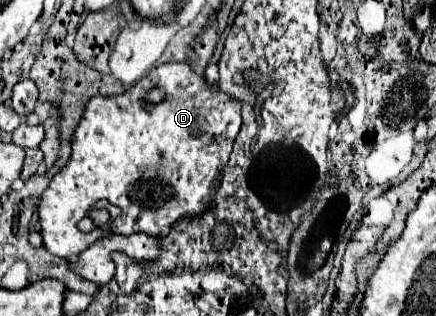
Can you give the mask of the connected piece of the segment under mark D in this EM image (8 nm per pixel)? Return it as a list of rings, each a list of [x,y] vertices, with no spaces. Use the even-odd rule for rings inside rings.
[[[188,62],[160,64],[124,94],[92,98],[76,128],[70,162],[52,178],[40,198],[40,232],[46,250],[60,258],[68,258],[80,254],[98,238],[104,238],[106,232],[102,228],[94,228],[88,234],[78,230],[78,222],[84,218],[86,210],[100,198],[122,208],[120,216],[112,222],[112,230],[118,234],[146,232],[148,236],[158,236],[180,216],[204,212],[218,190],[222,168],[228,162],[240,126],[242,102],[230,98],[230,94],[222,92],[218,86],[208,86],[206,78],[194,72]],[[156,88],[162,90],[162,98],[152,102],[150,92]],[[212,128],[228,128],[228,132],[222,134],[222,130],[218,132]]]

